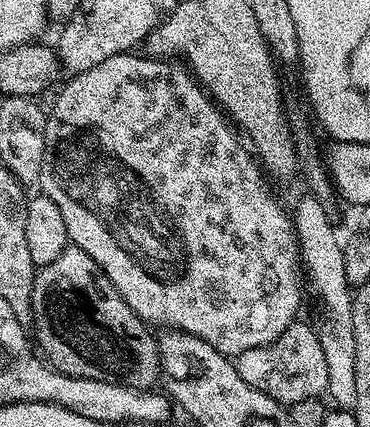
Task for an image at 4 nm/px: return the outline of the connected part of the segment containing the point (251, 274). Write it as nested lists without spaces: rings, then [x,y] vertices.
[[[141,52],[116,54],[103,60],[103,64],[95,64],[95,68],[87,68],[87,72],[72,75],[68,80],[70,82],[62,88],[53,107],[50,105],[47,110],[39,190],[55,200],[67,224],[70,243],[83,248],[83,252],[87,252],[87,256],[91,256],[91,260],[103,268],[107,280],[115,284],[119,296],[123,296],[123,300],[127,300],[129,307],[147,324],[158,322],[158,327],[199,336],[199,340],[207,340],[211,348],[226,356],[236,356],[275,340],[298,317],[297,309],[301,306],[301,282],[297,279],[299,255],[293,219],[290,211],[277,203],[258,161],[217,104],[205,93],[201,83],[188,69]]]

